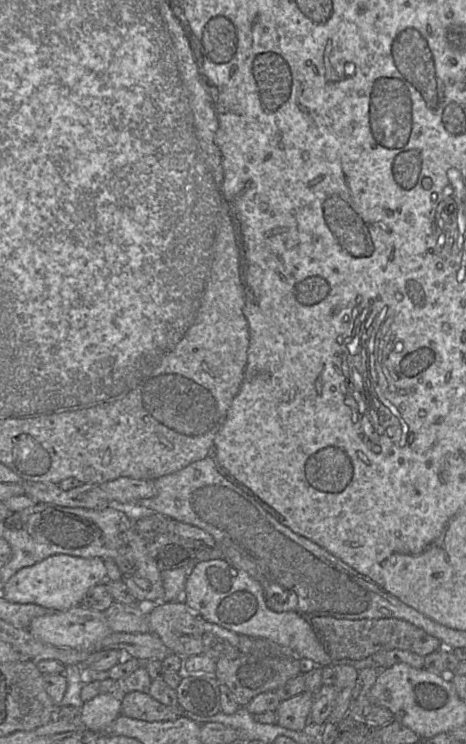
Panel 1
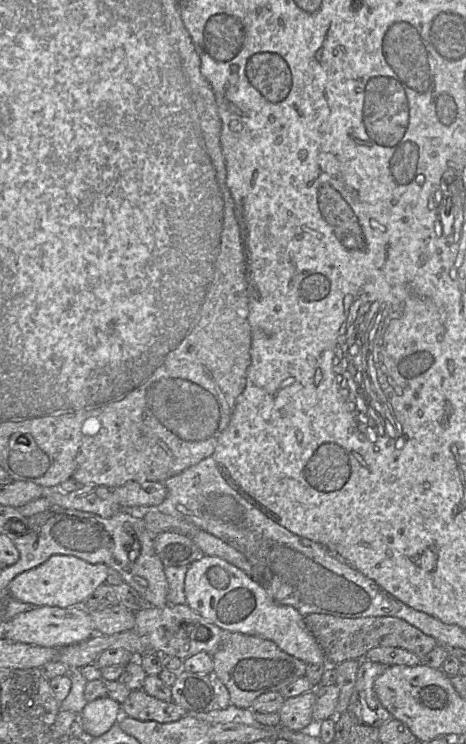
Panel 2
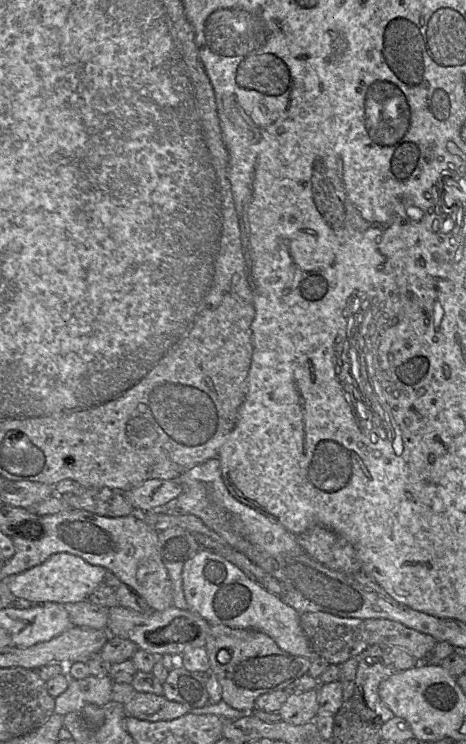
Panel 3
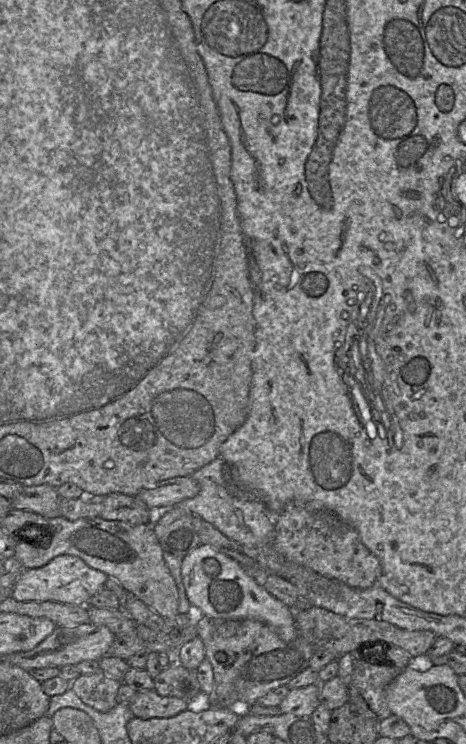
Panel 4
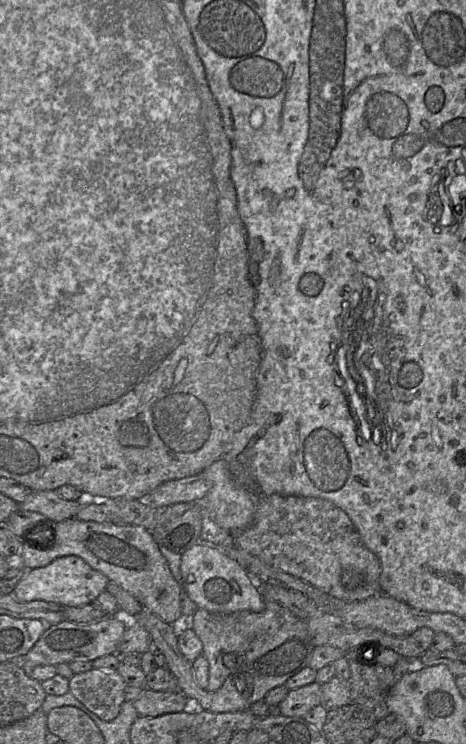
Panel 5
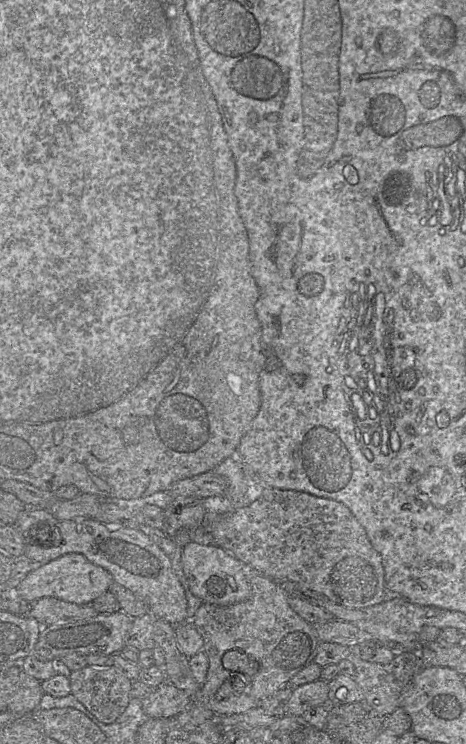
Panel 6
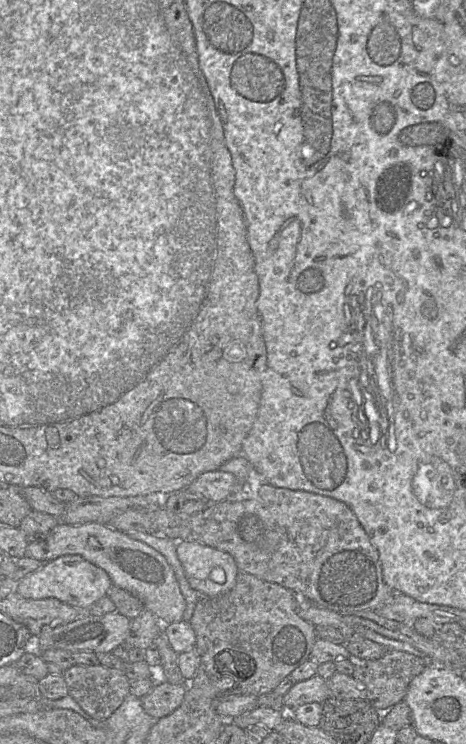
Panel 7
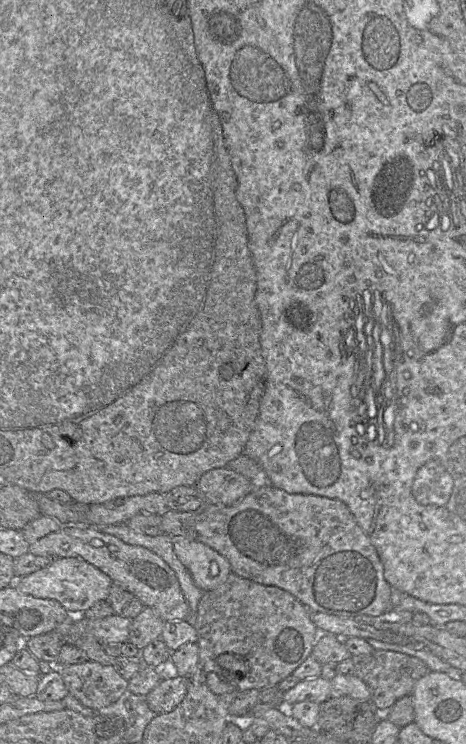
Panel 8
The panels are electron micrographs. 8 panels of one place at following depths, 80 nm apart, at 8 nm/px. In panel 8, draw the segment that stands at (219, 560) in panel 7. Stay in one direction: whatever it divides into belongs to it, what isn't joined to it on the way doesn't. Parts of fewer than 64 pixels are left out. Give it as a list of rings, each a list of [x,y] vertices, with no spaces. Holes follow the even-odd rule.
[[[173,538],[173,547],[195,585],[202,591],[222,585],[231,573],[228,560],[206,544],[186,538]]]

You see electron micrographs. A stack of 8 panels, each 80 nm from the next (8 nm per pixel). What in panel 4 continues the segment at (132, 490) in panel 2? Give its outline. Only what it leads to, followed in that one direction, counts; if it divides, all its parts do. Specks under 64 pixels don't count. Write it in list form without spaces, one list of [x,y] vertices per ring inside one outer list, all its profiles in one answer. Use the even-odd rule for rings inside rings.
[[[183,476],[163,480],[151,488],[142,489],[136,497],[149,509],[174,507],[181,501],[196,496],[199,490],[196,480],[190,476]]]

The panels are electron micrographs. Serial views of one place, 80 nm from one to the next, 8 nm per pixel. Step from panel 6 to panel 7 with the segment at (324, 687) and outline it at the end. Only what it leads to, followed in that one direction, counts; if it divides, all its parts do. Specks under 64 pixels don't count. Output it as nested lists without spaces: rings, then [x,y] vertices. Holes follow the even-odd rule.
[[[315,675],[305,681],[295,683],[283,696],[283,710],[292,713],[297,707],[307,703],[322,704],[330,697],[327,680]]]

